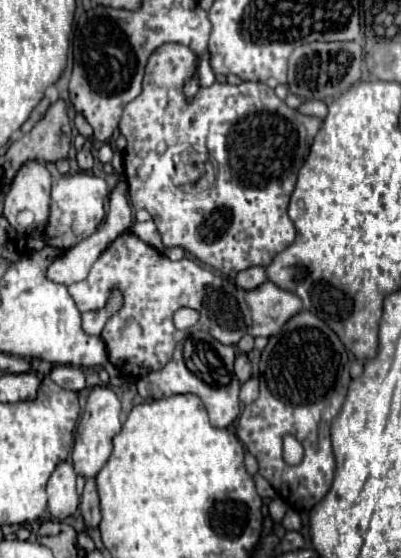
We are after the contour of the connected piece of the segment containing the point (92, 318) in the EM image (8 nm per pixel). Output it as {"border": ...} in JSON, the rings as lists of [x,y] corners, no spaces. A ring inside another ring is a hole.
{"border":[[[113,290],[113,296],[109,300],[109,306],[103,308],[103,310],[95,310],[95,312],[85,312],[81,316],[81,322],[83,322],[83,330],[91,336],[99,336],[105,322],[121,308],[121,294],[119,290]]]}

